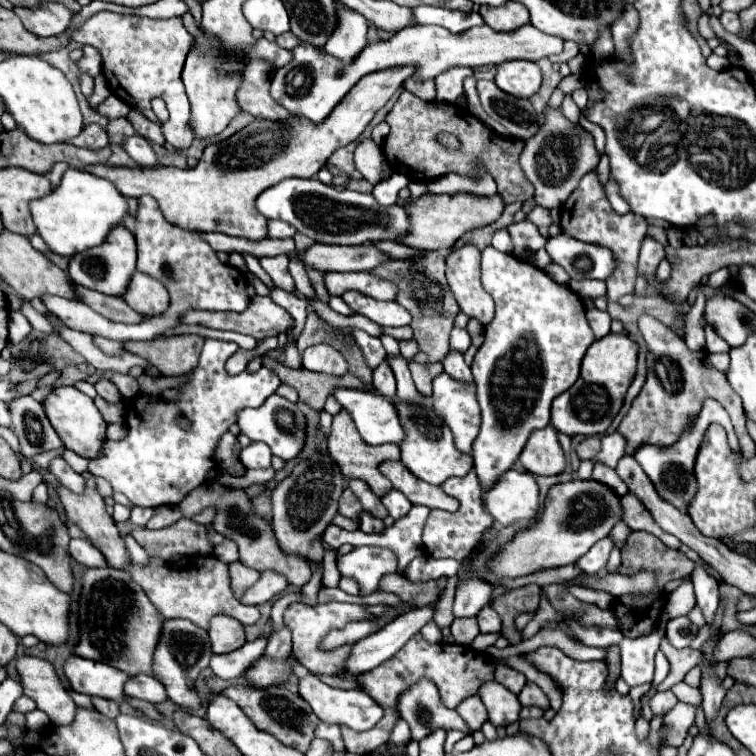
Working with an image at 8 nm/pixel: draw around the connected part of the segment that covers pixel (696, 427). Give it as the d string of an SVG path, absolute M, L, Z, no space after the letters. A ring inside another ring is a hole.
M704 399L702 403L702 409L700 409L700 415L692 421L692 427L688 427L688 431L684 431L684 435L674 443L674 445L668 445L668 447L652 447L652 445L644 445L644 447L638 447L638 451L634 453L636 461L642 465L642 469L646 471L646 475L652 479L654 487L658 489L658 493L670 501L674 507L678 507L680 511L686 511L686 503L692 499L692 495L696 493L696 479L694 479L694 459L696 459L696 453L698 453L698 447L702 443L702 437L704 437L704 431L710 423L720 423L726 433L728 433L728 441L730 441L730 447L736 451L738 447L738 439L736 439L736 433L732 431L732 421L728 419L728 413L724 411L724 407L720 407L720 403L716 403L716 399Z

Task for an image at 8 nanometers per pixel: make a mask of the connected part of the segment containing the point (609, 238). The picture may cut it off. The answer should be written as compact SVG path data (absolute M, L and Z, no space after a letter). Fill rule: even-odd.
M592 171L588 175L584 175L584 179L580 181L580 187L568 197L568 201L560 207L560 225L562 231L586 241L586 243L598 243L604 247L610 247L616 257L620 259L620 267L606 279L608 285L608 293L606 297L610 301L618 301L622 295L632 293L634 291L634 281L636 281L636 259L638 259L638 249L642 243L642 237L646 235L648 229L648 221L636 213L626 213L626 215L618 215L604 191L604 185L598 179L598 173Z

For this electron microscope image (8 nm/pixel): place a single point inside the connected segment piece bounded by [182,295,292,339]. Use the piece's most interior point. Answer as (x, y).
(263, 318)

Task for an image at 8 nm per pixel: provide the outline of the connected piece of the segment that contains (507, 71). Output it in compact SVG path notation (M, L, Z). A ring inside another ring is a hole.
M506 61L498 65L496 85L508 95L530 99L540 89L542 73L532 61Z

